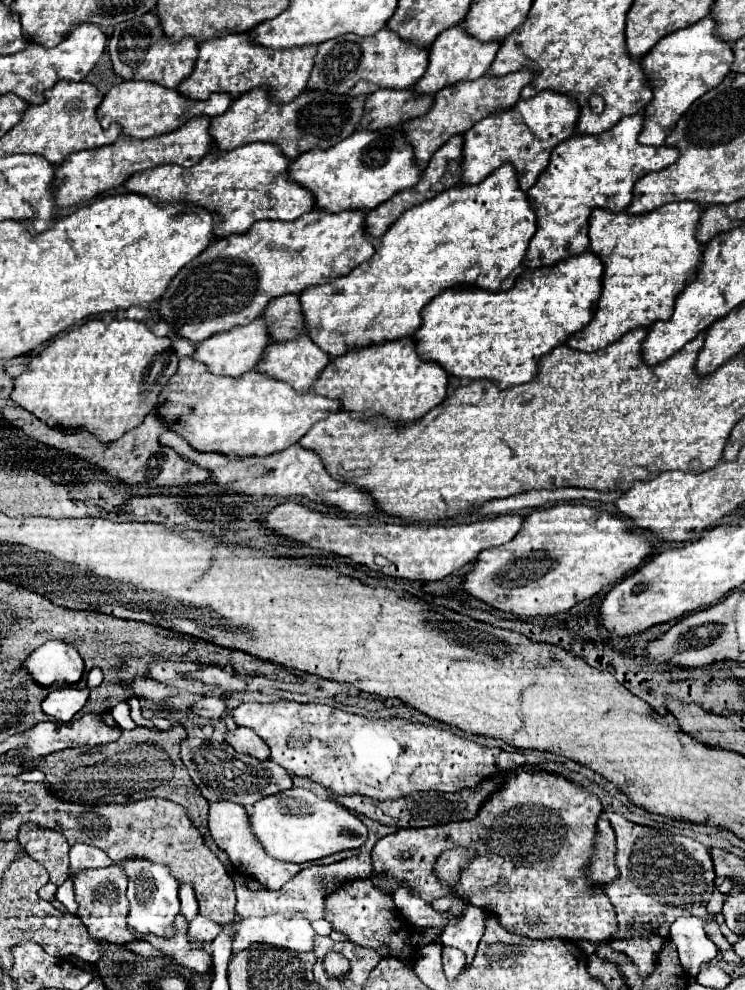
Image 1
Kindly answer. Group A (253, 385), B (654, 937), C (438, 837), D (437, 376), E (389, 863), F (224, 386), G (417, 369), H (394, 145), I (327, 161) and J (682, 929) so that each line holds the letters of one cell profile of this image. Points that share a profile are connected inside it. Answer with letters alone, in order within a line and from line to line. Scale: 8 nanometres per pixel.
A F
B
C E
D G
H I
J

